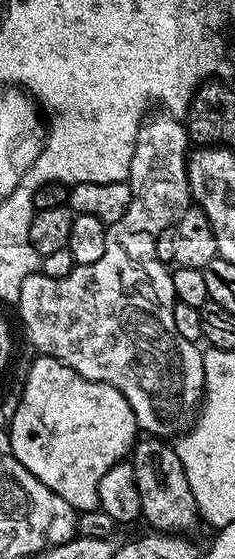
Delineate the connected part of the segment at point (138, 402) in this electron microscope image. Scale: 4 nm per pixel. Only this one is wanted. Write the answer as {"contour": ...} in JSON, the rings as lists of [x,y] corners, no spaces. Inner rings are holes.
{"contour":[[[167,112],[156,113],[145,117],[138,136],[136,137],[136,147],[134,148],[134,156],[132,157],[130,172],[128,173],[128,182],[132,187],[130,208],[126,212],[126,216],[122,216],[122,220],[118,220],[108,226],[106,252],[102,252],[101,258],[94,264],[90,264],[89,266],[76,265],[70,272],[70,276],[51,278],[50,276],[46,276],[43,272],[26,276],[26,280],[22,280],[22,288],[18,295],[18,307],[20,306],[20,322],[24,325],[24,334],[28,337],[29,344],[36,349],[35,353],[37,355],[57,358],[62,364],[74,368],[74,372],[86,376],[86,380],[105,382],[114,388],[118,388],[122,392],[122,396],[126,396],[126,400],[130,404],[130,408],[136,417],[137,427],[139,427],[145,435],[172,440],[183,434],[184,431],[192,425],[198,413],[198,407],[204,396],[204,355],[201,347],[197,345],[197,343],[185,340],[183,336],[179,334],[178,328],[174,328],[174,312],[172,311],[172,307],[177,303],[174,284],[172,283],[169,267],[162,260],[158,260],[158,256],[156,255],[156,241],[160,233],[166,228],[175,226],[178,219],[182,217],[185,210],[189,209],[190,206],[190,191],[188,189],[190,139],[185,123],[181,121],[181,119],[173,118],[172,115]]]}

